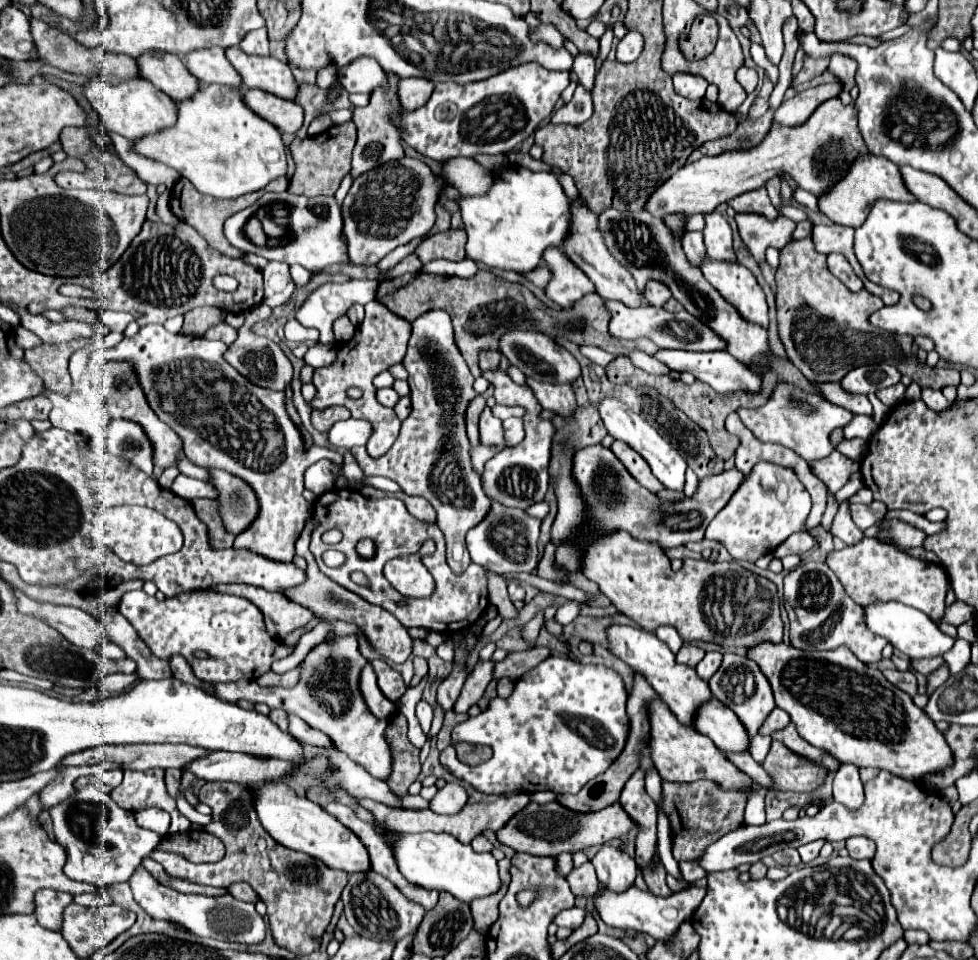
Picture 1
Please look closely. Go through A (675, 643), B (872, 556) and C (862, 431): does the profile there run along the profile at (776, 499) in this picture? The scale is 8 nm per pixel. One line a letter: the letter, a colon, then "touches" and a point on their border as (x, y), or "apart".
A: apart
B: apart
C: apart

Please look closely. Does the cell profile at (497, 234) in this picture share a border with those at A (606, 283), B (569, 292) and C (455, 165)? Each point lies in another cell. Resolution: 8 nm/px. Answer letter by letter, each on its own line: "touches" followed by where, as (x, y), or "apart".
A: touches (570, 223)
B: touches (547, 248)
C: touches (480, 194)

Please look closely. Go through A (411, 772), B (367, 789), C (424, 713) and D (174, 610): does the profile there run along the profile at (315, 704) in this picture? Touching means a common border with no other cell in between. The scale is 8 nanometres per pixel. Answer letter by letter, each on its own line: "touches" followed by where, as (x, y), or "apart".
A: touches (390, 751)
B: touches (358, 764)
C: apart
D: touches (234, 681)

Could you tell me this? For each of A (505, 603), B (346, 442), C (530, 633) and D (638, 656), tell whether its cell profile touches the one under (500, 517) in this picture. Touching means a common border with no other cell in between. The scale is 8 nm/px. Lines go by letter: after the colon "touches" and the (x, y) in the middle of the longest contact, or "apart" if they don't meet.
A: touches (494, 572)
B: apart
C: apart
D: apart

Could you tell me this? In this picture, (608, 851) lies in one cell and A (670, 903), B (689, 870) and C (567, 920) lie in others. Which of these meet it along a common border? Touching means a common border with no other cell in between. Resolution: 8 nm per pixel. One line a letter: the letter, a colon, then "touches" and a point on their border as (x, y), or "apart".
A: touches (614, 890)
B: apart
C: apart

